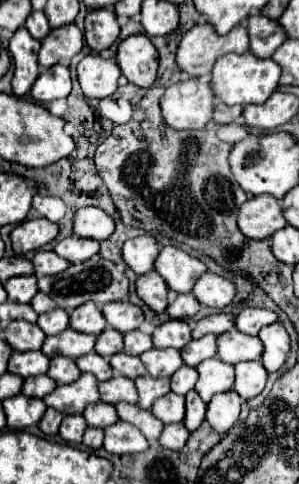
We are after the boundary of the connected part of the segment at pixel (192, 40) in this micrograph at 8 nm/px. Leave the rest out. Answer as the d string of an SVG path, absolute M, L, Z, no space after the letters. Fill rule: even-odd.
M198 23L184 33L176 53L176 63L192 77L208 77L218 57L244 51L248 51L248 29L244 23L236 25L236 29L224 37L220 37L212 25Z

